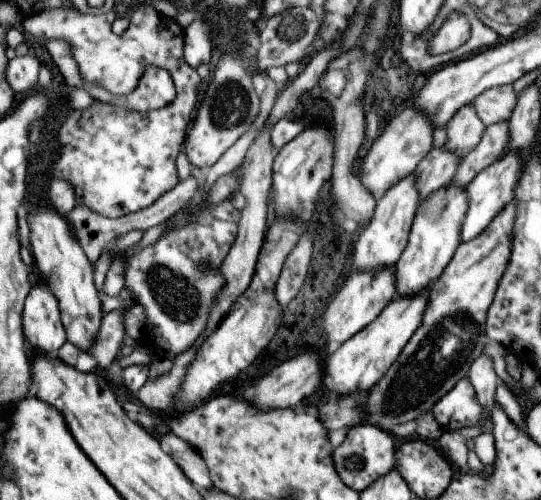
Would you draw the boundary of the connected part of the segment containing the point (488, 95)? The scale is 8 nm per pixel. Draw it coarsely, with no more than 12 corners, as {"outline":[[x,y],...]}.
{"outline":[[511,85],[485,89],[471,102],[482,123],[507,121],[516,103]]}

